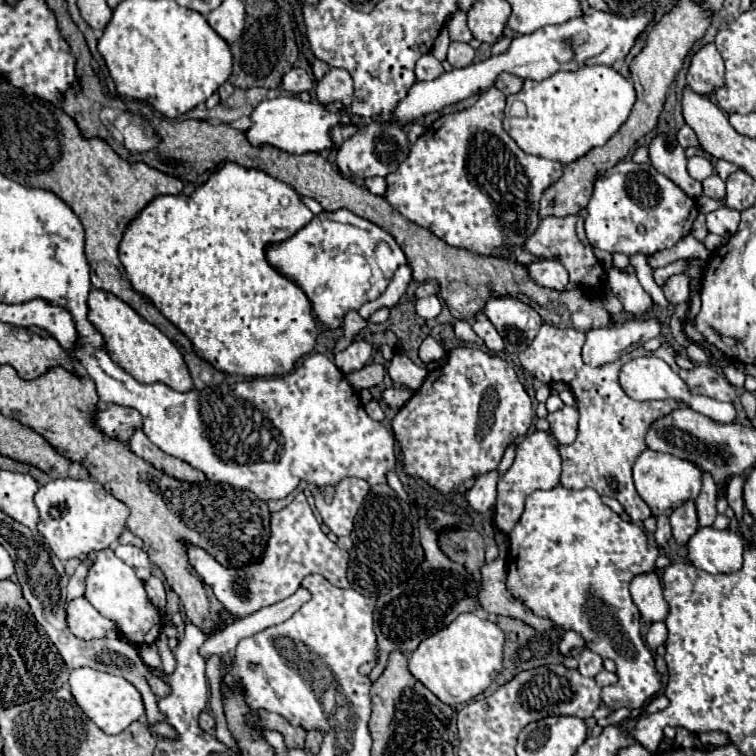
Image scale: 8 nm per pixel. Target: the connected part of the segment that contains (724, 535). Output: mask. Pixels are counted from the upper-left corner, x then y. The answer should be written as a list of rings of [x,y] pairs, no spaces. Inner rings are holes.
[[[699,528],[687,544],[691,564],[709,574],[737,572],[743,564],[743,548],[735,532],[715,528]]]

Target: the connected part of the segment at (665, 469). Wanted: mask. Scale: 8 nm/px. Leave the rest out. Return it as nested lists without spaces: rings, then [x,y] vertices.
[[[649,448],[637,458],[633,466],[635,488],[655,516],[669,516],[675,508],[679,508],[679,504],[685,504],[687,500],[697,500],[701,492],[701,476],[703,472],[699,472],[699,468],[695,468],[695,464],[691,464],[689,460],[679,460],[677,456],[655,452]]]

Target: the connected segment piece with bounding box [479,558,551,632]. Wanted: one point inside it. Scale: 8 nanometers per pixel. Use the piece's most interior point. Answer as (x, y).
(493, 597)

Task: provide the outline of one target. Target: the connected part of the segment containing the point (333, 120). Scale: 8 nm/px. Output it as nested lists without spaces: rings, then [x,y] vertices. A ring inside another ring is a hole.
[[[281,96],[273,100],[263,100],[251,112],[251,128],[245,132],[251,144],[271,144],[289,154],[305,154],[305,152],[323,152],[331,148],[329,128],[335,124],[349,124],[351,118],[343,112],[341,104],[323,106],[319,102],[303,102],[297,96]]]

